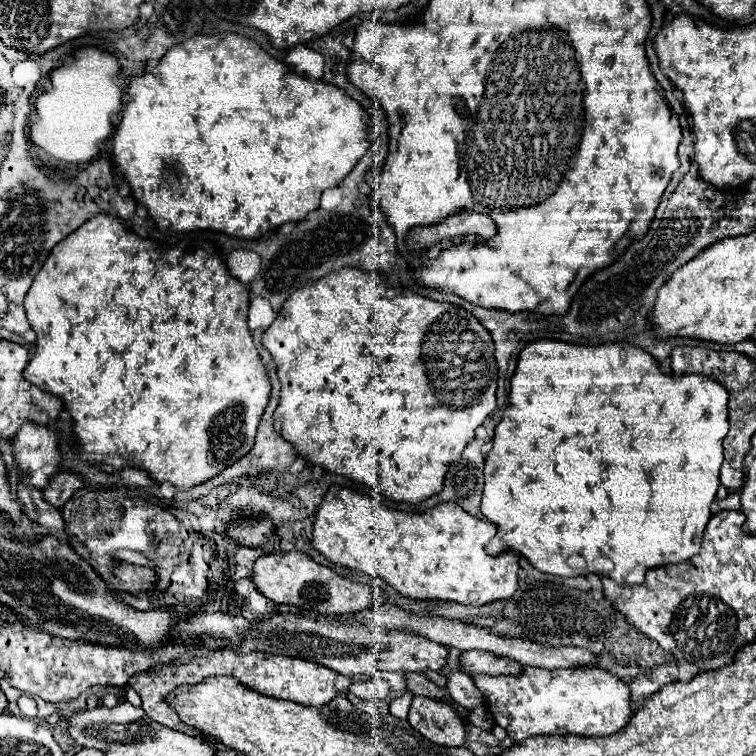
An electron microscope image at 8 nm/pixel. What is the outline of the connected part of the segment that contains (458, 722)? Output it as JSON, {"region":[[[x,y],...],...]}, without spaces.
{"region":[[[421,695],[413,697],[407,721],[425,739],[437,745],[459,747],[465,743],[463,719],[445,701],[435,701],[435,699],[421,697]]]}

